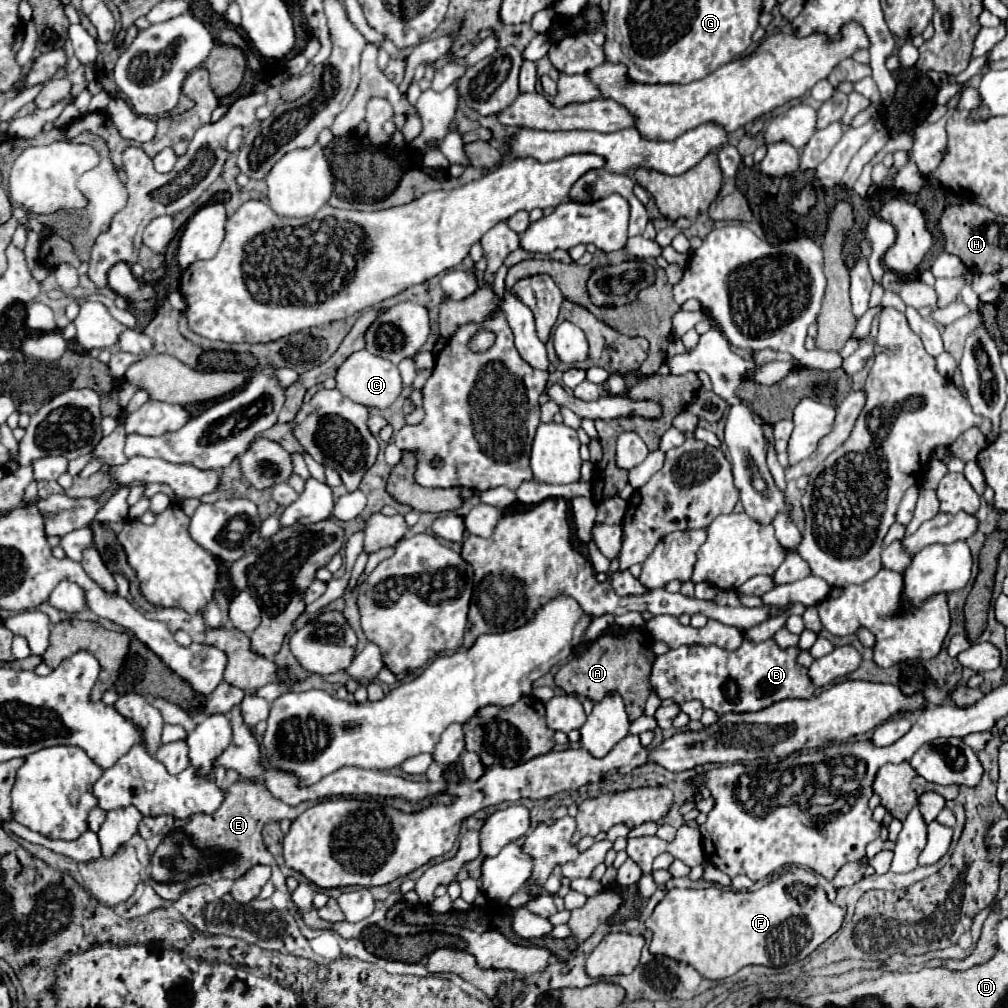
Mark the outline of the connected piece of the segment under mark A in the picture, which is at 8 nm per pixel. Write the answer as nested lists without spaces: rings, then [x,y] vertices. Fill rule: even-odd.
[[[630,632],[624,638],[618,638],[614,634],[604,634],[590,644],[586,654],[562,666],[554,676],[554,680],[566,694],[578,694],[582,698],[590,698],[592,702],[600,702],[606,694],[618,692],[626,704],[630,722],[634,722],[644,714],[646,700],[652,694],[650,672],[654,658],[656,656],[652,652],[652,638],[646,632],[644,638],[638,632]]]

